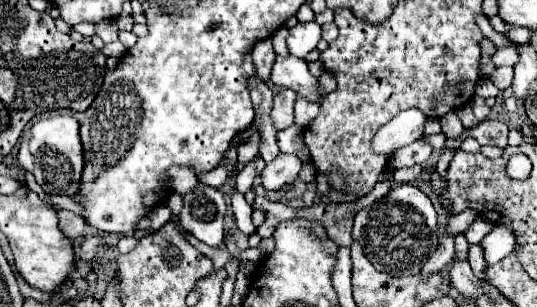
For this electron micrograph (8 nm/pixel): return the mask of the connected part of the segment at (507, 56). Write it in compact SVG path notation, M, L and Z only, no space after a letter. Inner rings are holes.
M511 45L511 47L505 47L505 49L499 49L495 55L493 55L493 63L499 67L499 65L515 65L515 61L519 59L517 55L517 49Z

